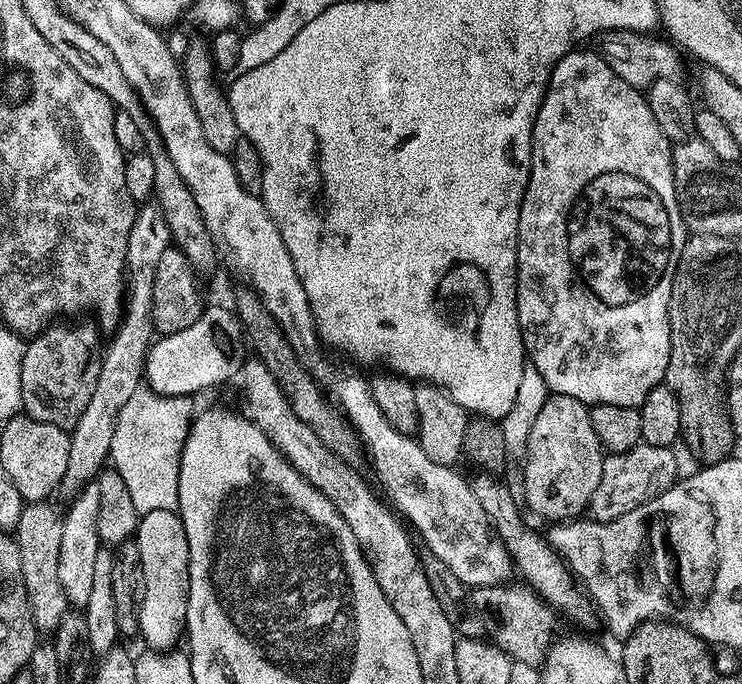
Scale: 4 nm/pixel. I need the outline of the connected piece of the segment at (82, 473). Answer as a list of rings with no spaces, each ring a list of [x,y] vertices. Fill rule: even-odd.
[[[141,207],[136,213],[136,221],[130,230],[128,243],[128,266],[126,272],[126,295],[124,310],[116,331],[111,333],[104,358],[98,362],[94,390],[82,418],[70,430],[70,462],[66,462],[63,487],[79,490],[101,471],[103,460],[110,456],[110,442],[114,438],[114,426],[126,398],[134,394],[142,384],[142,371],[148,349],[154,340],[152,327],[152,299],[154,298],[154,270],[162,250],[170,247],[170,233],[159,207]]]

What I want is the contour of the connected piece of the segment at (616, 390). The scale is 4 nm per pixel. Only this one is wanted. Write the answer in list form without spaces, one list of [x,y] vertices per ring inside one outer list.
[[[573,50],[552,67],[548,78],[548,89],[538,118],[534,122],[532,135],[532,169],[528,185],[522,198],[522,210],[518,218],[518,242],[516,243],[516,305],[518,322],[524,339],[527,359],[542,374],[549,393],[557,396],[578,398],[578,402],[589,406],[630,406],[639,408],[641,402],[662,383],[666,366],[670,362],[670,290],[676,273],[676,263],[684,249],[684,241],[690,229],[684,224],[680,203],[676,197],[676,183],[672,169],[674,144],[658,126],[648,105],[648,97],[641,89],[630,86],[600,55],[599,51],[579,52]]]

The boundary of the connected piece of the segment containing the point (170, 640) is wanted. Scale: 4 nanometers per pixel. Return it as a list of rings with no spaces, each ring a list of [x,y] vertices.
[[[150,510],[139,517],[134,539],[138,546],[139,575],[142,577],[142,591],[138,596],[139,639],[144,639],[149,649],[172,650],[181,643],[185,635],[186,604],[188,602],[188,547],[186,530],[180,521],[179,511]]]

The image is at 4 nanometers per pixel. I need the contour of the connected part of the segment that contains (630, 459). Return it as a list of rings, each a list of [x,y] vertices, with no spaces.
[[[641,442],[625,452],[605,455],[602,478],[598,481],[598,490],[594,490],[590,505],[591,515],[597,520],[622,518],[622,514],[630,514],[630,510],[641,508],[649,500],[662,494],[671,484],[675,484],[677,479],[671,448],[659,448]]]

